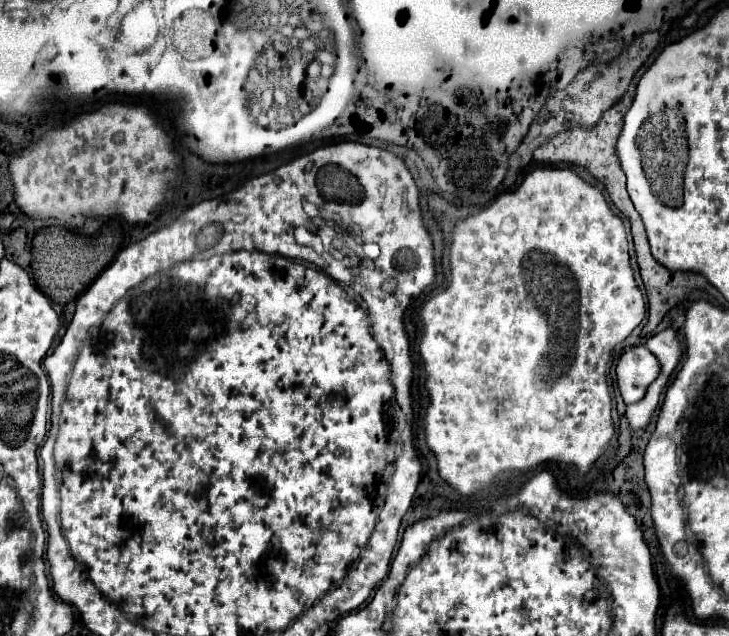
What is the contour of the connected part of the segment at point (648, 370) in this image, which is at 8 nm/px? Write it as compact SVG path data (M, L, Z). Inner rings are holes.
M634 346L618 360L616 374L624 402L634 404L644 398L648 386L658 378L660 362L646 346Z

